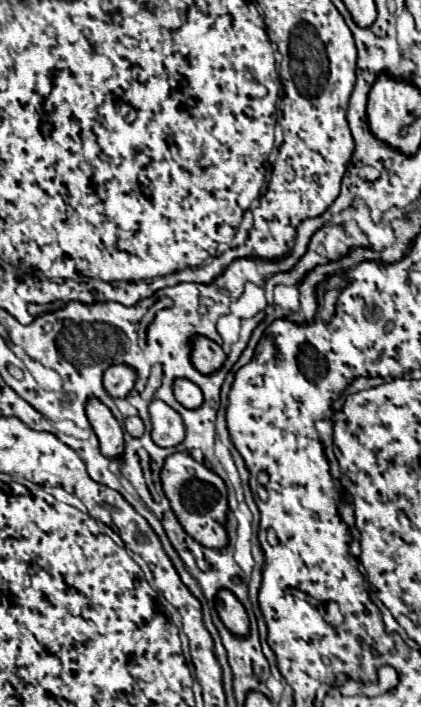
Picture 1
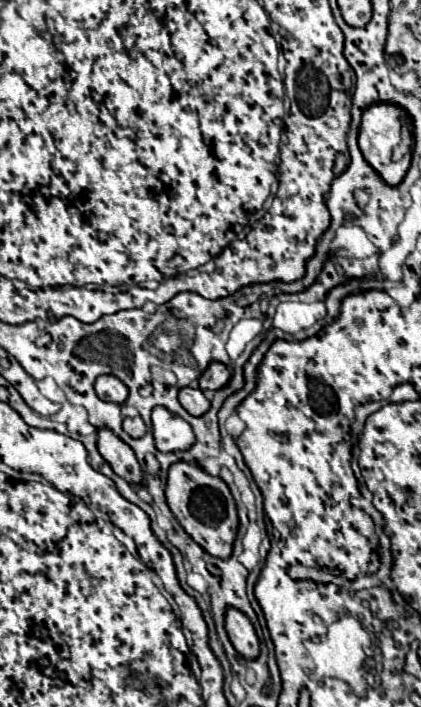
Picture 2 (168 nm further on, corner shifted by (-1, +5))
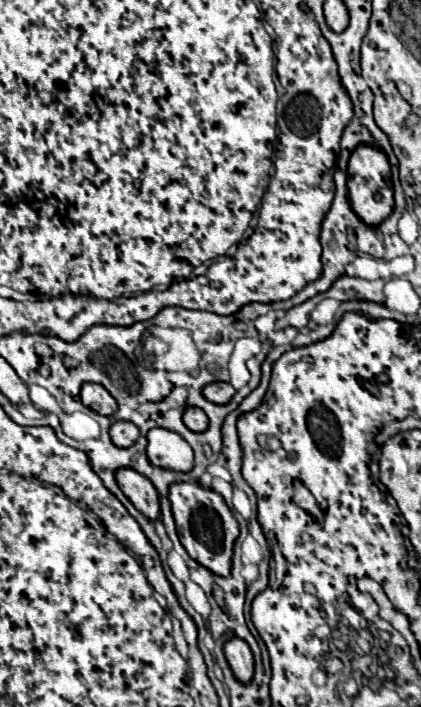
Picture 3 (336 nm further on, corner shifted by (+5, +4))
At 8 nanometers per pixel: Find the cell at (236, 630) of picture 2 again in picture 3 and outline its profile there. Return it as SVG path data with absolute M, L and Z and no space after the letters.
M232 637L224 645L224 653L226 653L226 659L228 659L234 675L242 683L248 683L254 675L254 657L250 651L250 645L240 637Z

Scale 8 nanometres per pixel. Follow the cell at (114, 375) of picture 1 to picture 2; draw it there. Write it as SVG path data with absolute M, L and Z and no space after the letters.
M100 376L100 378L96 378L94 390L96 390L96 396L100 400L114 402L114 404L124 404L126 398L128 398L128 388L114 376Z

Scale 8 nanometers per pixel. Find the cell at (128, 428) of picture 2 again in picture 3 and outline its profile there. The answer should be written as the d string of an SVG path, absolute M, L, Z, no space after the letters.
M116 421L110 427L110 437L112 437L114 445L130 447L140 437L140 429L134 423L130 423L130 421Z

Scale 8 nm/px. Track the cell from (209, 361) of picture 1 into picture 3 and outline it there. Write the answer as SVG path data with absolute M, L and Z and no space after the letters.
M216 381L216 383L208 383L204 389L202 389L204 397L212 403L228 403L232 399L232 395L236 393L236 389L230 385L230 383L224 383L224 381Z

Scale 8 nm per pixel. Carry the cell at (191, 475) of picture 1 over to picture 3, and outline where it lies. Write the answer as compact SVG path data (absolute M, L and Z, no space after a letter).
M178 481L170 485L168 499L172 505L172 515L176 519L180 541L186 547L188 555L200 565L208 567L212 573L228 577L232 547L238 537L238 521L230 507L224 503L224 497L212 489L204 489L200 483Z

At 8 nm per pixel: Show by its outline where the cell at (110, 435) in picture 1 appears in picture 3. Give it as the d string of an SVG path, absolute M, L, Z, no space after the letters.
M120 467L116 471L116 483L122 489L122 493L134 503L134 507L142 511L150 521L160 517L158 493L148 477L140 475L136 469Z

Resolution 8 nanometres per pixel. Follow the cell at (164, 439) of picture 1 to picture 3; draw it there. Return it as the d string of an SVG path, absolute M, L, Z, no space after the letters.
M154 427L148 431L146 437L148 437L146 455L152 465L164 469L176 469L176 471L192 469L194 453L180 433L164 427Z

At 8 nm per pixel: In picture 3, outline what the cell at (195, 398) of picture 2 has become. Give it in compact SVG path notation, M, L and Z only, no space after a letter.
M186 407L184 409L184 423L192 431L204 431L208 427L208 417L200 407Z

